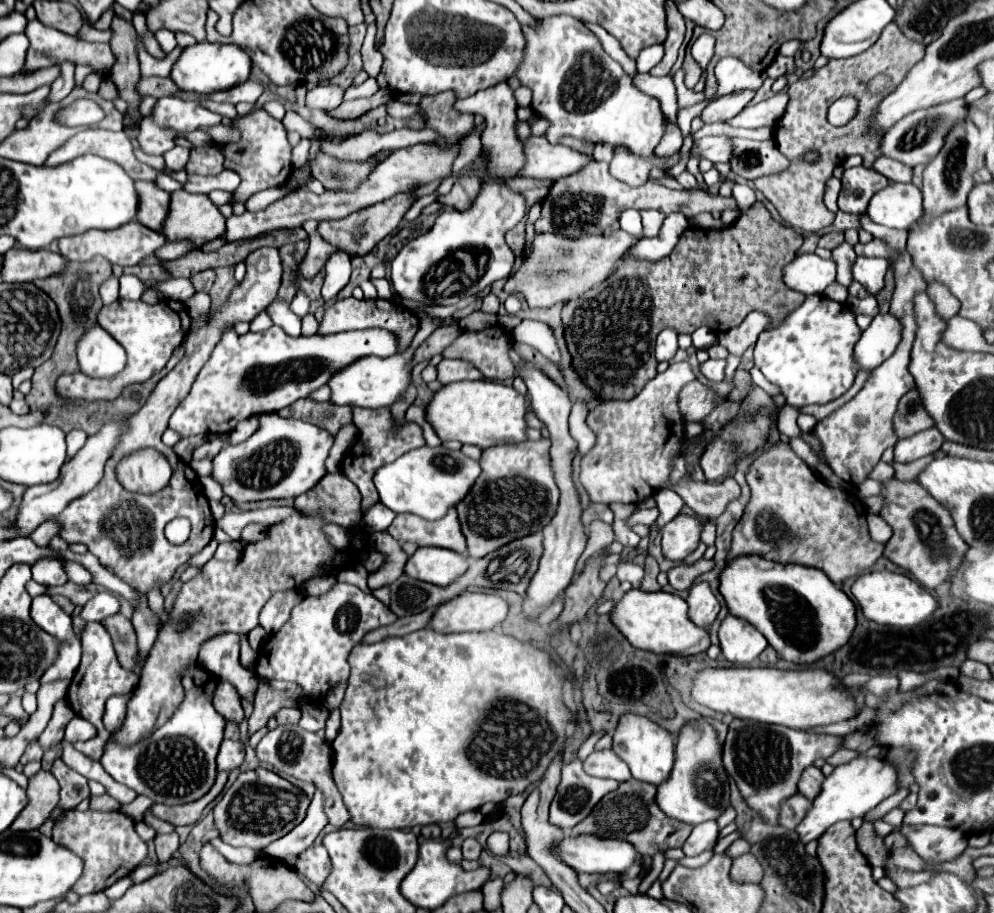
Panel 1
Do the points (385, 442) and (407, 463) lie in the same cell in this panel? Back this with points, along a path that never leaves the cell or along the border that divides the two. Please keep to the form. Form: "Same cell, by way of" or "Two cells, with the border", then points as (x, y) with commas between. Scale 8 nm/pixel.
Two cells, with the border (379, 501), (379, 494), (373, 481), (375, 473), (384, 464), (393, 462), (402, 454), (425, 445)

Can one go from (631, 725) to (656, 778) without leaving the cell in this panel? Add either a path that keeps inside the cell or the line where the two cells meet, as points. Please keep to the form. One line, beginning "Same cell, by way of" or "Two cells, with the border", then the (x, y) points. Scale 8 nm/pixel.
Same cell, by way of (642, 747), (652, 768)

